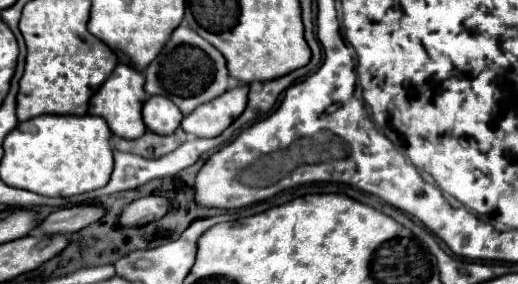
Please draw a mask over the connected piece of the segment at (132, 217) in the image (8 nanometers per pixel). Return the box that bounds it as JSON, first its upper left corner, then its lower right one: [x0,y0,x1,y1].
[118,197,170,227]

